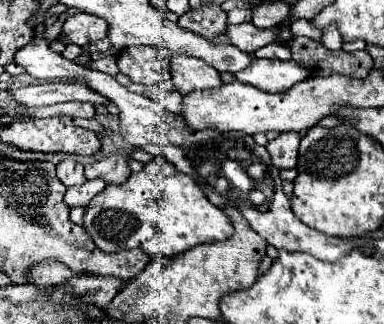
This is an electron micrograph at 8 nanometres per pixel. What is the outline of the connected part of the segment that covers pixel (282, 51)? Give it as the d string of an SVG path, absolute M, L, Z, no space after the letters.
M270 43L270 47L260 47L258 51L254 51L254 57L258 57L258 59L266 57L266 59L282 59L282 61L286 61L286 59L290 59L292 55L290 55L290 49L288 49L288 47Z

